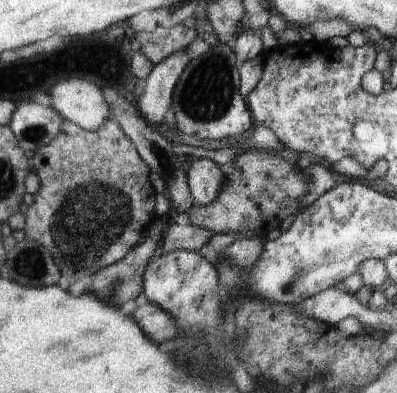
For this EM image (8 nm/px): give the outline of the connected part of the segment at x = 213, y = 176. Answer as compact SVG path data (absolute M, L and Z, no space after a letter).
M195 159L187 166L187 182L195 205L207 206L223 187L225 175L210 159Z

